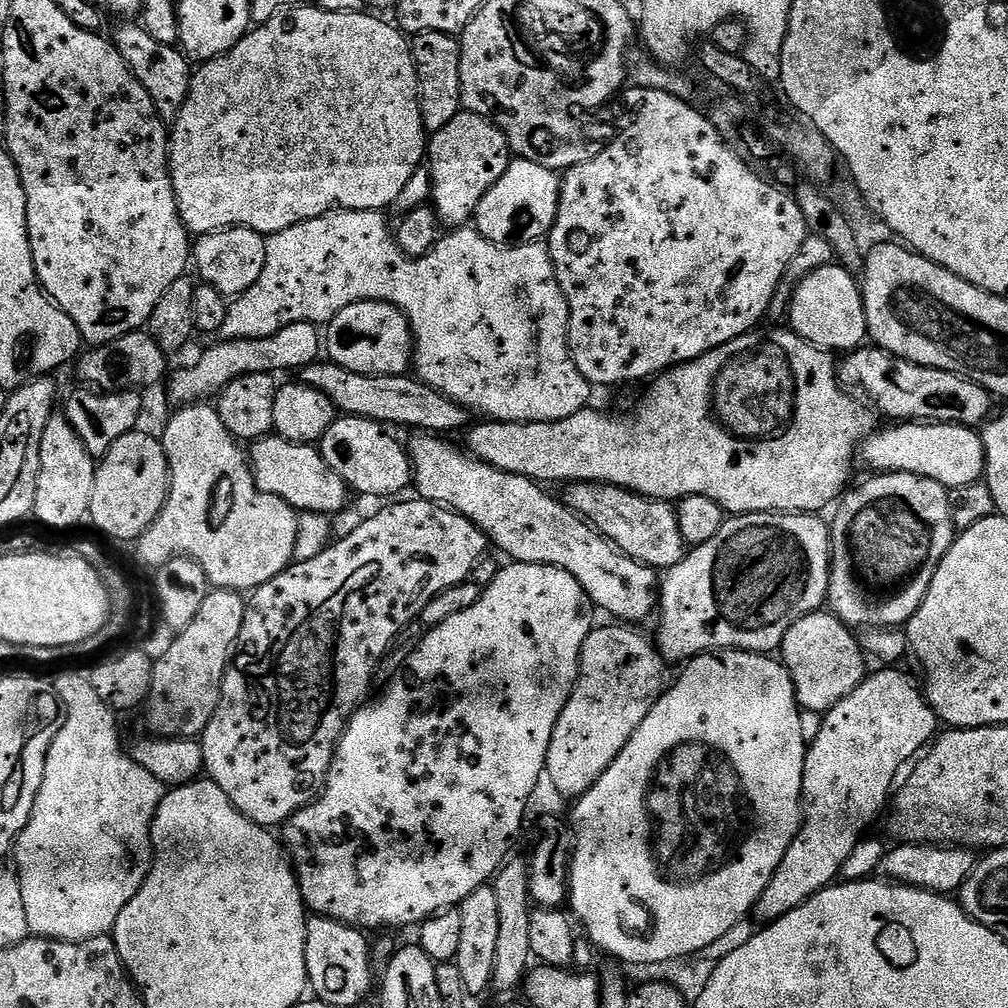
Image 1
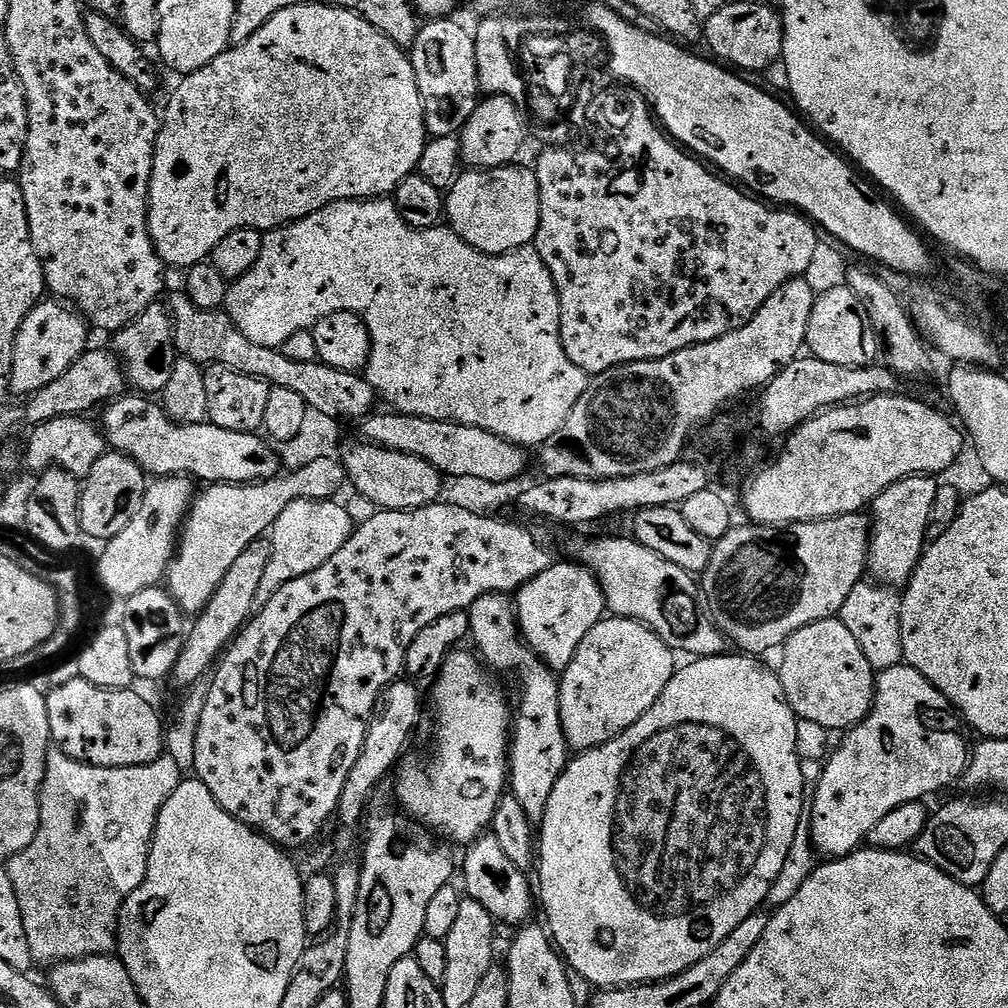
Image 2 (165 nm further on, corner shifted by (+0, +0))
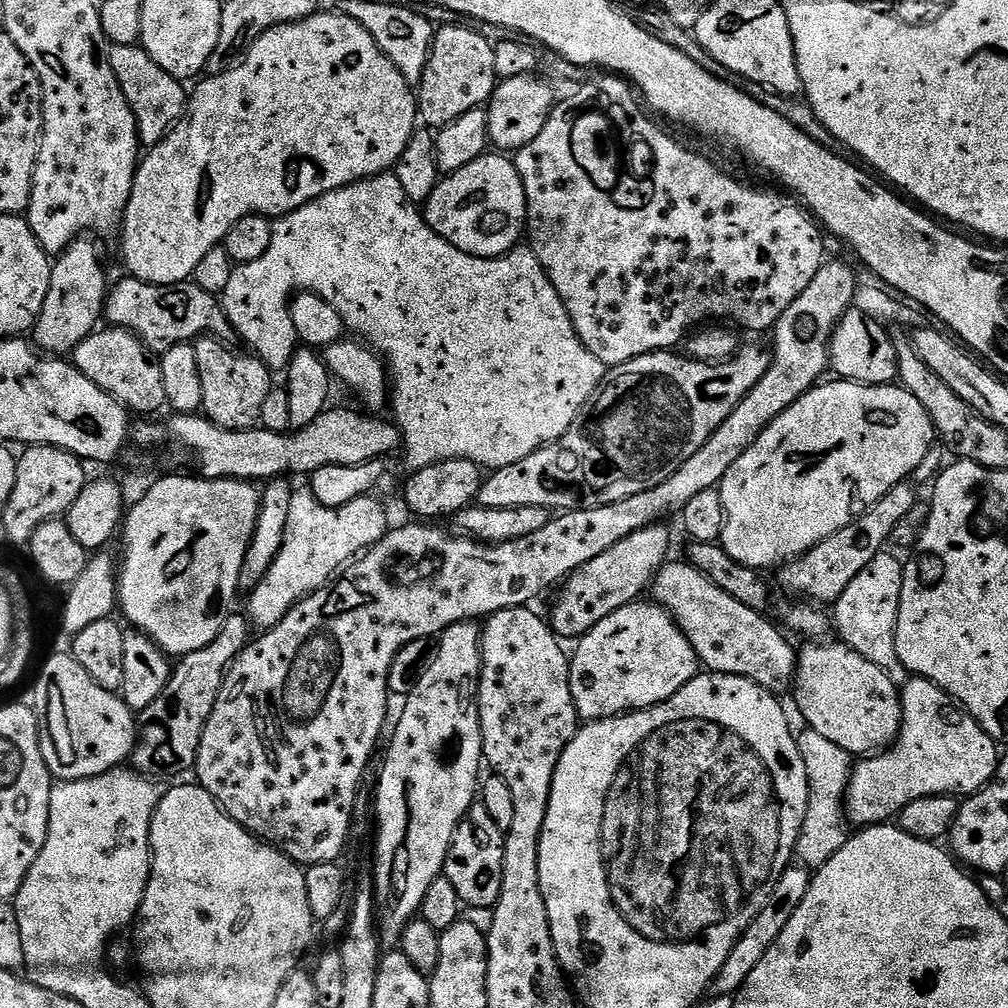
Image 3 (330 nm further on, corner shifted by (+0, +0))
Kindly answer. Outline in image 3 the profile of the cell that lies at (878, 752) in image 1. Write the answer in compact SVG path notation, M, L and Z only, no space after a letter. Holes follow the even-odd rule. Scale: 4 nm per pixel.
M919 678L905 679L900 693L900 708L904 712L900 733L891 748L861 759L852 769L852 777L848 779L848 788L844 791L844 815L849 825L875 826L891 821L918 798L956 793L967 798L979 788L985 788L996 775L997 741L988 736L976 719L957 706L952 697L934 682Z

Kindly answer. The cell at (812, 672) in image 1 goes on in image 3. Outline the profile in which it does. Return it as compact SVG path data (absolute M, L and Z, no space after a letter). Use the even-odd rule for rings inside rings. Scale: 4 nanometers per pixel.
M808 642L803 649L799 649L796 657L796 675L794 677L794 693L796 692L796 708L800 711L800 716L805 720L807 727L813 732L822 734L822 738L827 738L829 742L834 742L834 746L842 746L842 750L846 750L848 755L853 758L867 758L873 754L879 754L891 748L896 736L900 733L900 722L904 713L900 708L901 689L884 673L881 668L874 666L874 662L870 662L866 658L862 658L862 654L858 654L854 649L849 648L843 642L835 642L836 644L824 644L828 642Z

